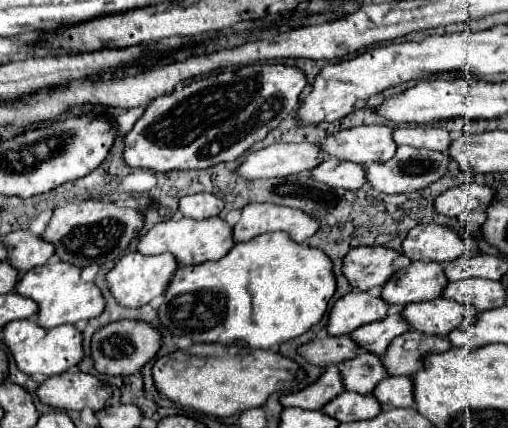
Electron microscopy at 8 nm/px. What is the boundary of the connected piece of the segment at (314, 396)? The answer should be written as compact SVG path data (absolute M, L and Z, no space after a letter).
M330 366L330 368L324 370L324 374L322 374L322 378L318 382L306 386L304 390L300 390L296 394L282 396L280 402L282 402L284 408L298 406L298 408L306 408L306 410L320 410L332 398L336 398L340 392L344 392L342 376L340 376L336 366Z

